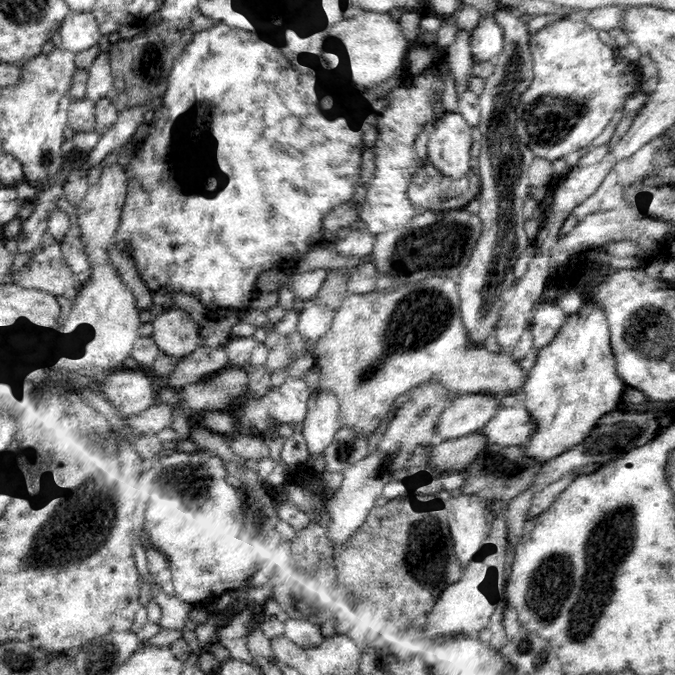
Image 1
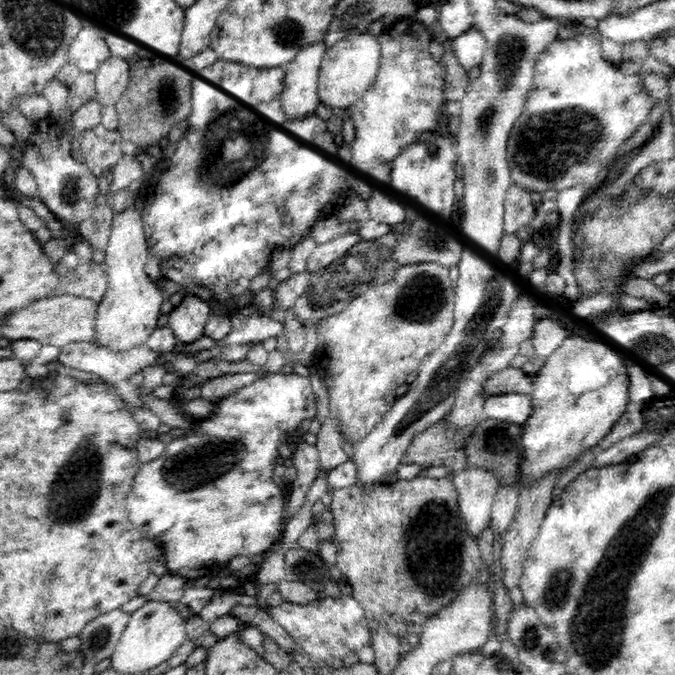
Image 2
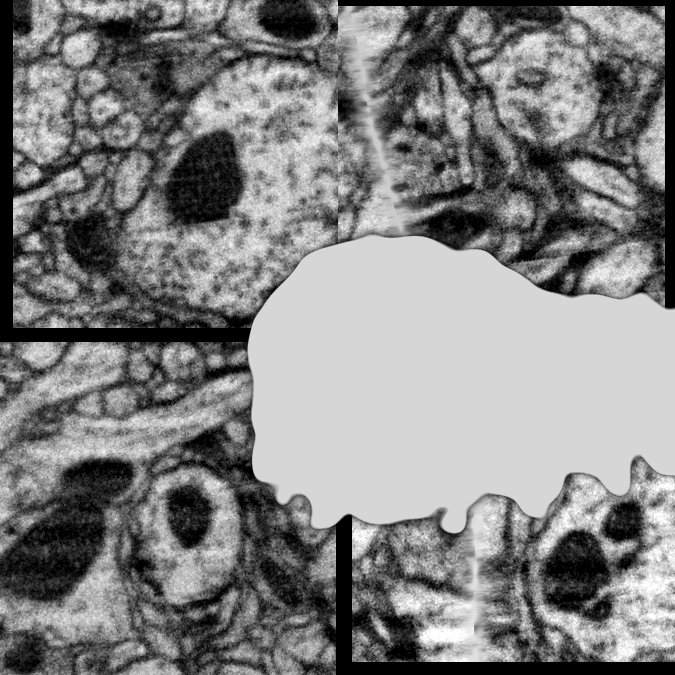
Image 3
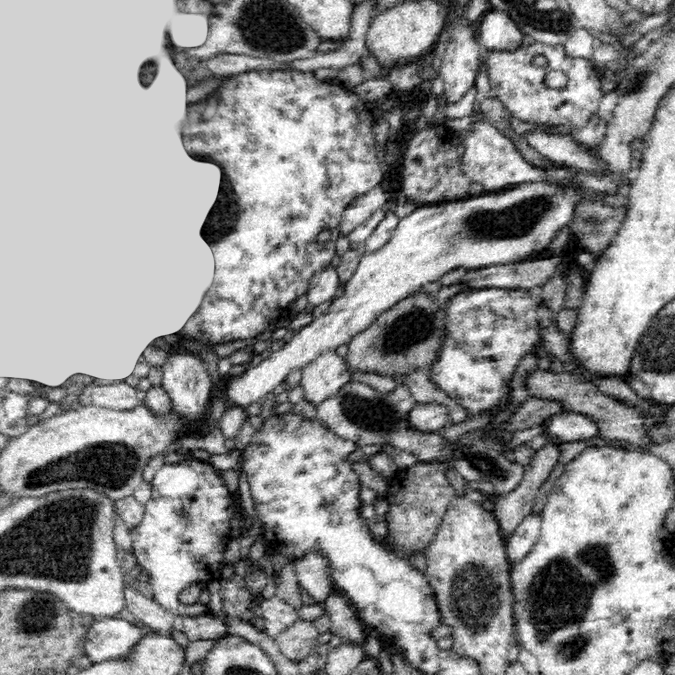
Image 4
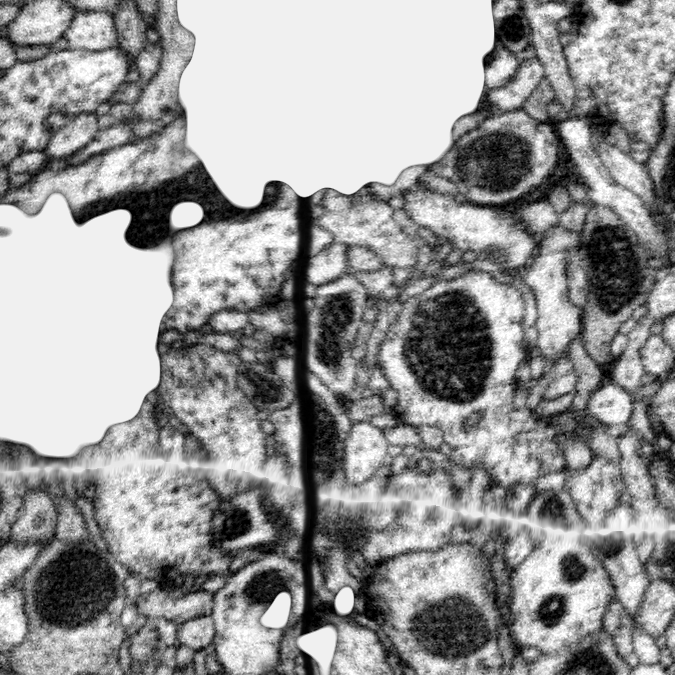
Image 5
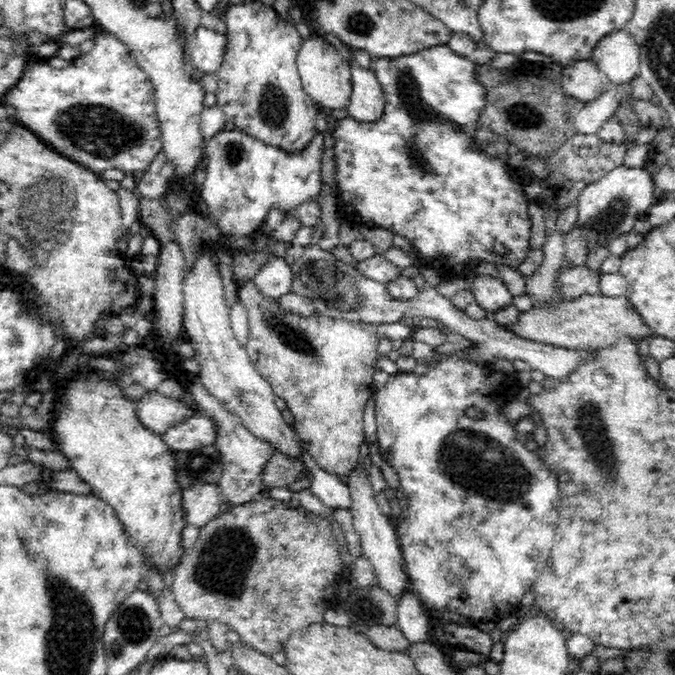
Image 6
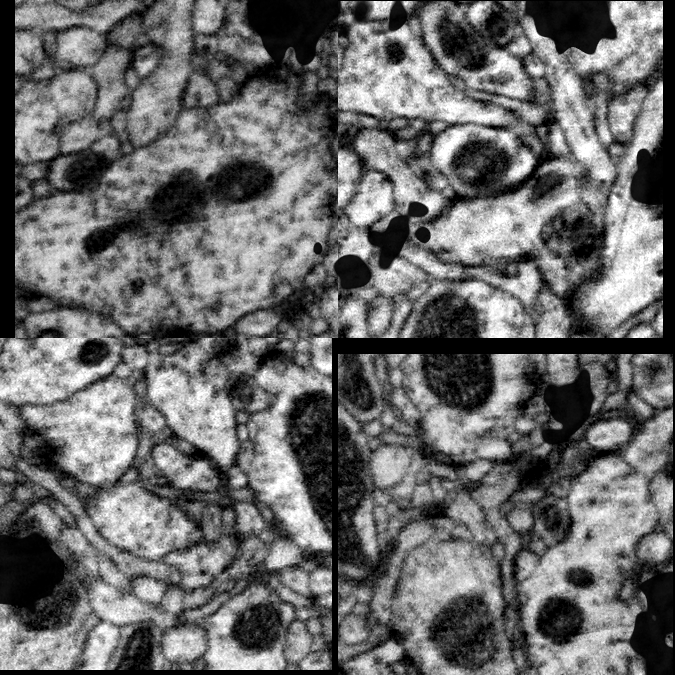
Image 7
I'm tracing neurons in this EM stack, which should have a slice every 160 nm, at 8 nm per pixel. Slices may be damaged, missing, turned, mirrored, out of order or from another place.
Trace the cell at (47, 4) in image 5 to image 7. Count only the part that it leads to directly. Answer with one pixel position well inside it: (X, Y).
(20, 53)

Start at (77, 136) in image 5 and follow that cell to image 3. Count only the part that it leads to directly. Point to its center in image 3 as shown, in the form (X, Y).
(103, 109)

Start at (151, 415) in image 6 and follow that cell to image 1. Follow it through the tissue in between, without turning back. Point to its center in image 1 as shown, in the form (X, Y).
(466, 415)

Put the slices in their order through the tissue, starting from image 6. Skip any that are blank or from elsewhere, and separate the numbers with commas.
6, 2, 1, 3, 4, 7, 5

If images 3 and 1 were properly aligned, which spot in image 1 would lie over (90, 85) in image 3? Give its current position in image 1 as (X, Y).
(82, 69)

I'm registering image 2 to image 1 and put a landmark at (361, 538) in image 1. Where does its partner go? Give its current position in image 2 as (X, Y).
(370, 513)

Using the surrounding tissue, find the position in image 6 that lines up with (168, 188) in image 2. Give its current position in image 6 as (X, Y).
(515, 187)

